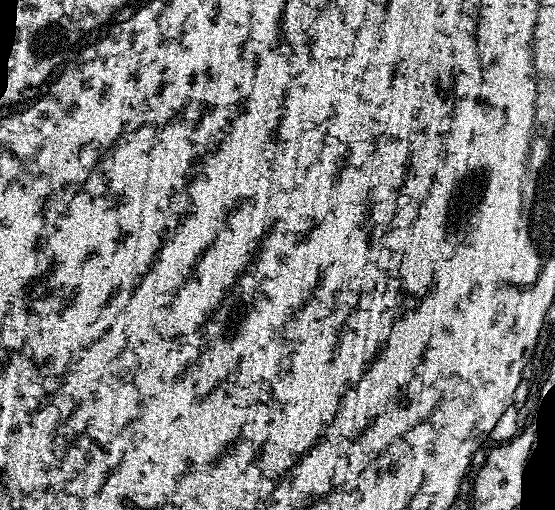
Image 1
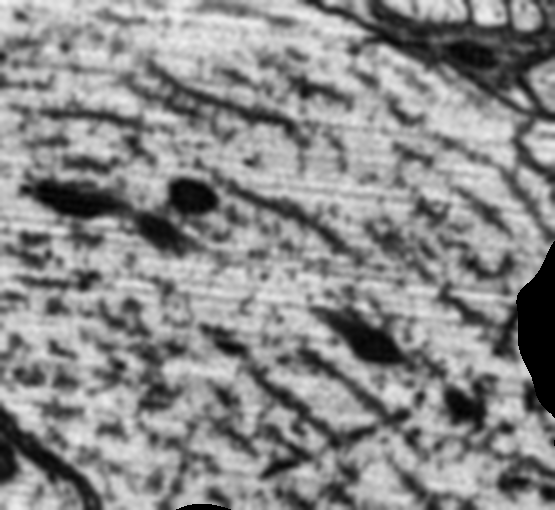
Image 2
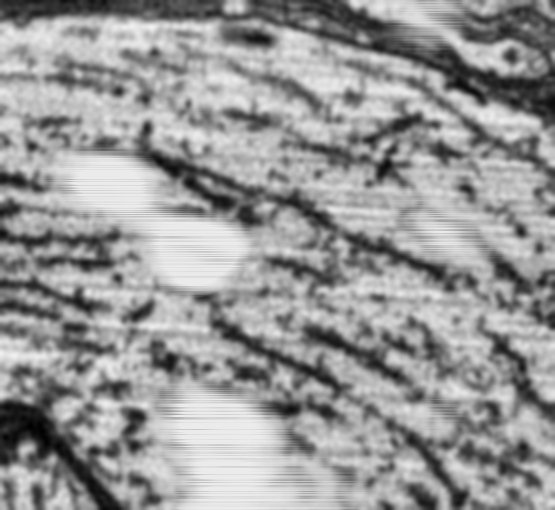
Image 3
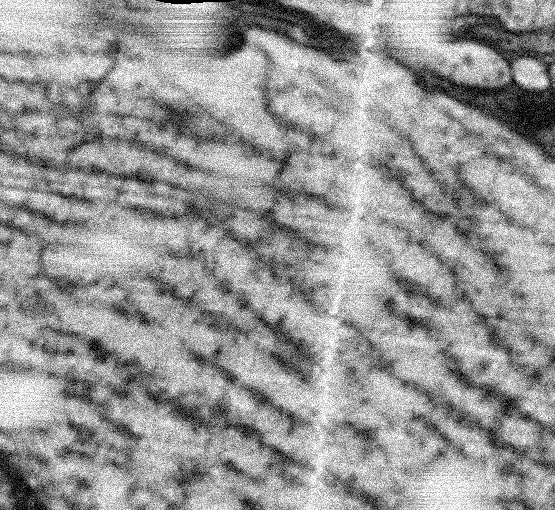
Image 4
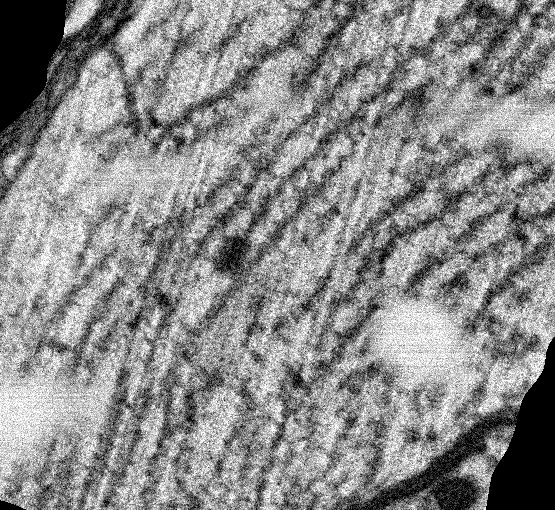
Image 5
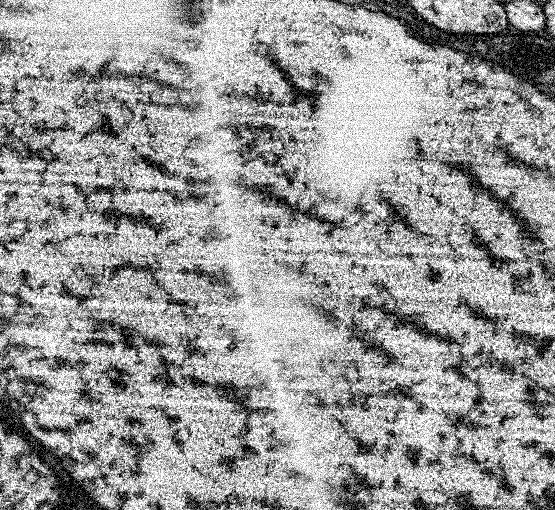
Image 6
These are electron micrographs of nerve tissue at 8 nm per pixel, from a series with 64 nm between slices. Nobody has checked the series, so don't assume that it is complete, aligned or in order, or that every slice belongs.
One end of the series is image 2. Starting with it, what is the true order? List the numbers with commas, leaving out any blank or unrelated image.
2, 5, 3, 6, 4, 1

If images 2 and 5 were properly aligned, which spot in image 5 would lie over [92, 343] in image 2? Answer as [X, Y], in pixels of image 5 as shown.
[355, 381]

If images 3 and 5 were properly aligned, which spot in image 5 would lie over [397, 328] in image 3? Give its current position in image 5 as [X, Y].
[326, 158]

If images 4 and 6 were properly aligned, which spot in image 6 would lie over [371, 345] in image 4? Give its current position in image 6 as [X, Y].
[395, 301]

